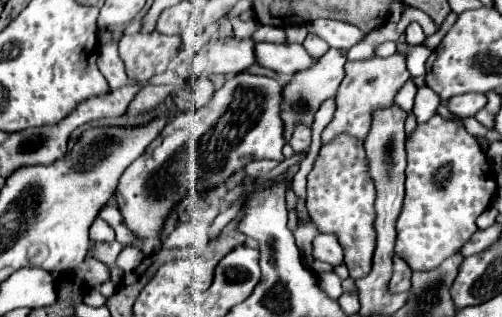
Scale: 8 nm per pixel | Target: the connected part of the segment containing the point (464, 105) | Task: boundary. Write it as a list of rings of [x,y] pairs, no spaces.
[[[460,94],[460,96],[448,98],[444,104],[454,116],[468,118],[468,116],[474,116],[474,112],[478,112],[486,104],[486,96],[484,94]]]

